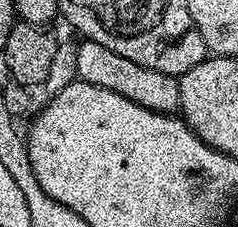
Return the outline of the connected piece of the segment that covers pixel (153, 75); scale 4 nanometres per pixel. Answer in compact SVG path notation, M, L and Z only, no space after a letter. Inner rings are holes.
M88 38L77 45L78 80L86 80L88 84L103 86L107 90L115 90L115 94L123 94L123 98L131 98L139 106L151 109L152 112L173 114L181 107L181 82L176 76L159 74L159 70L147 70L147 66L139 66L130 62L115 50L107 50L107 46L99 46L99 42Z

